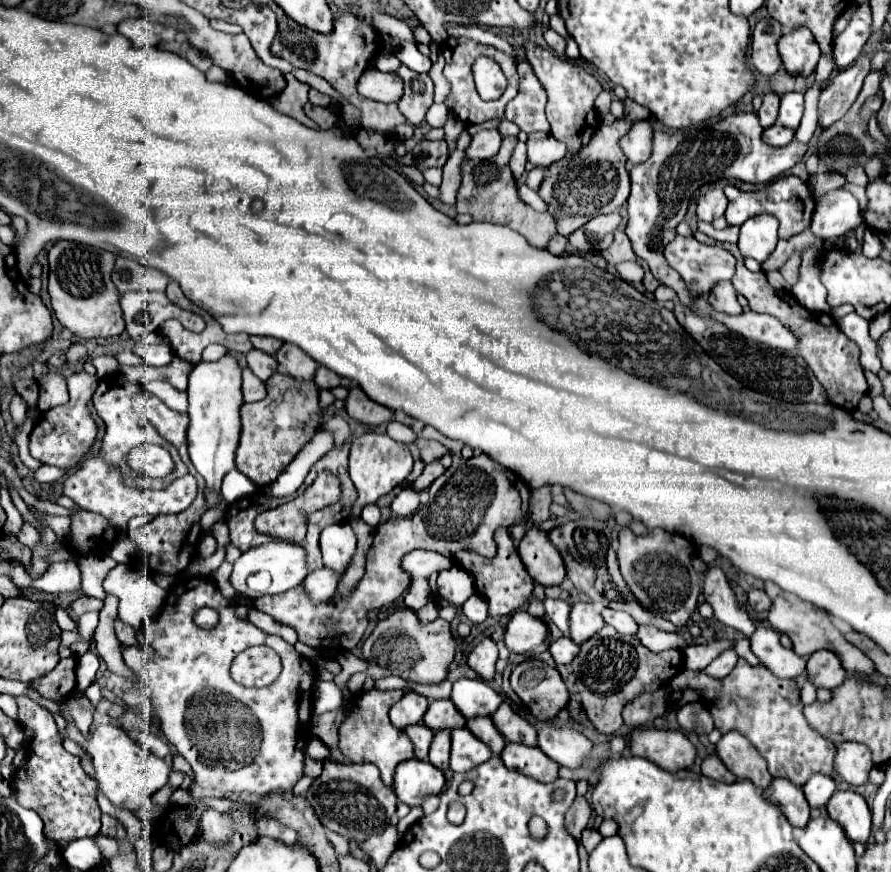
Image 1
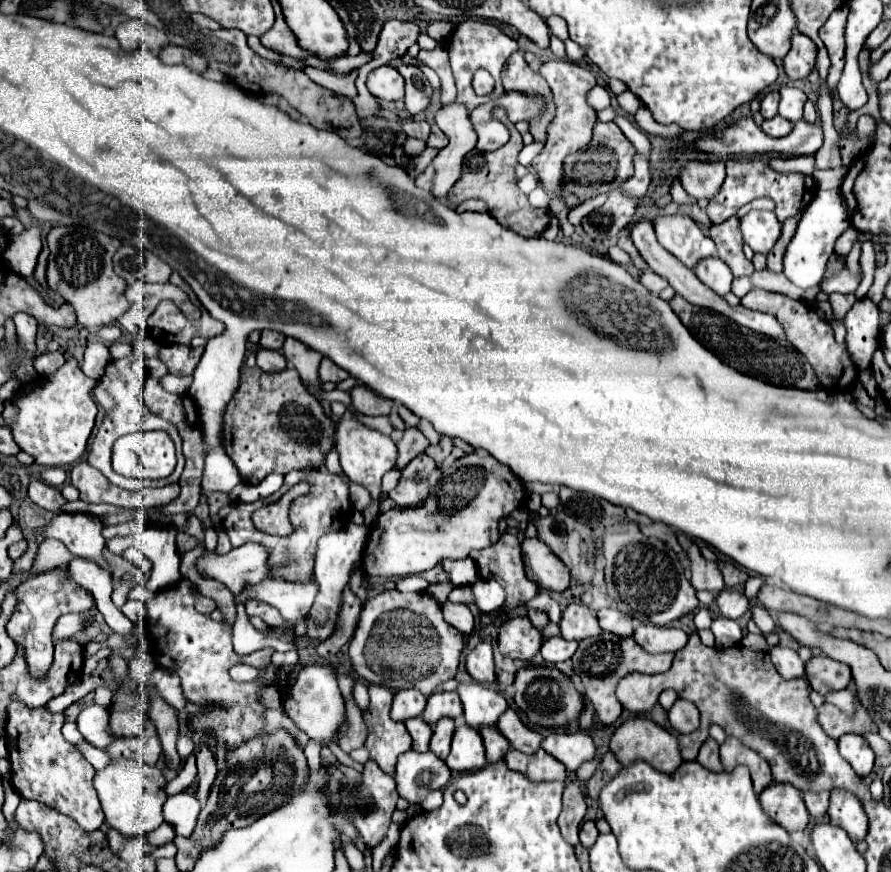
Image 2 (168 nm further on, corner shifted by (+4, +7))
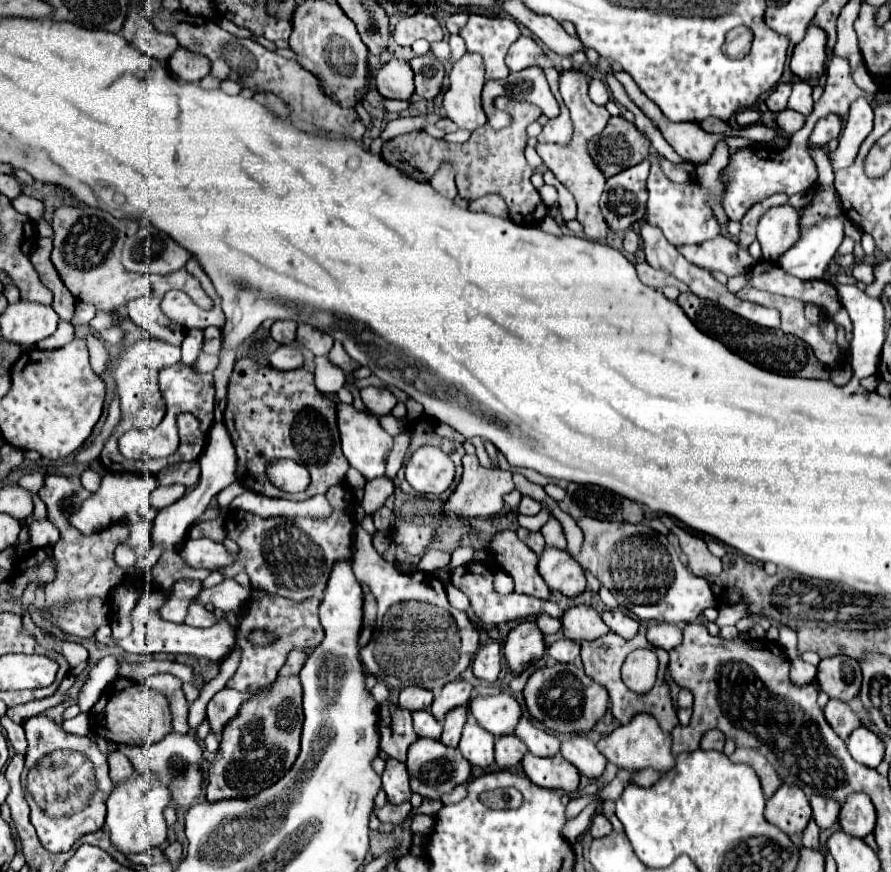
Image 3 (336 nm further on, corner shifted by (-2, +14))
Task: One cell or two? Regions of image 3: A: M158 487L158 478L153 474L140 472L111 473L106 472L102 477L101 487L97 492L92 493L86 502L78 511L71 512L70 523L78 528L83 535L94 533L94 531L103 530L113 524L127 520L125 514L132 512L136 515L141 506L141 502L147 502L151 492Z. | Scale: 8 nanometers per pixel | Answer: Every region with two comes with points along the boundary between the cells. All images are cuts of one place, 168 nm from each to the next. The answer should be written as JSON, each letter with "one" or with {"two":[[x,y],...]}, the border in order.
{"A":"one"}

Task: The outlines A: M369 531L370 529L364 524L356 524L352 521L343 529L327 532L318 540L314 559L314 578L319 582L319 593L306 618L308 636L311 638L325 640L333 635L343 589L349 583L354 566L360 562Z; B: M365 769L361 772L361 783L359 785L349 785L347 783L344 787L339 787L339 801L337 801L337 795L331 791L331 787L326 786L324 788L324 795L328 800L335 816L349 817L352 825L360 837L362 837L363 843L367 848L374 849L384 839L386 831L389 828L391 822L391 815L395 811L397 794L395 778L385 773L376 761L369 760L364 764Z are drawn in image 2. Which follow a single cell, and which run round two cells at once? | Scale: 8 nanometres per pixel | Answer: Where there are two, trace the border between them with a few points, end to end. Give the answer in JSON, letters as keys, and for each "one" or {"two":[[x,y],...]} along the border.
{"A":"one","B":"one"}

